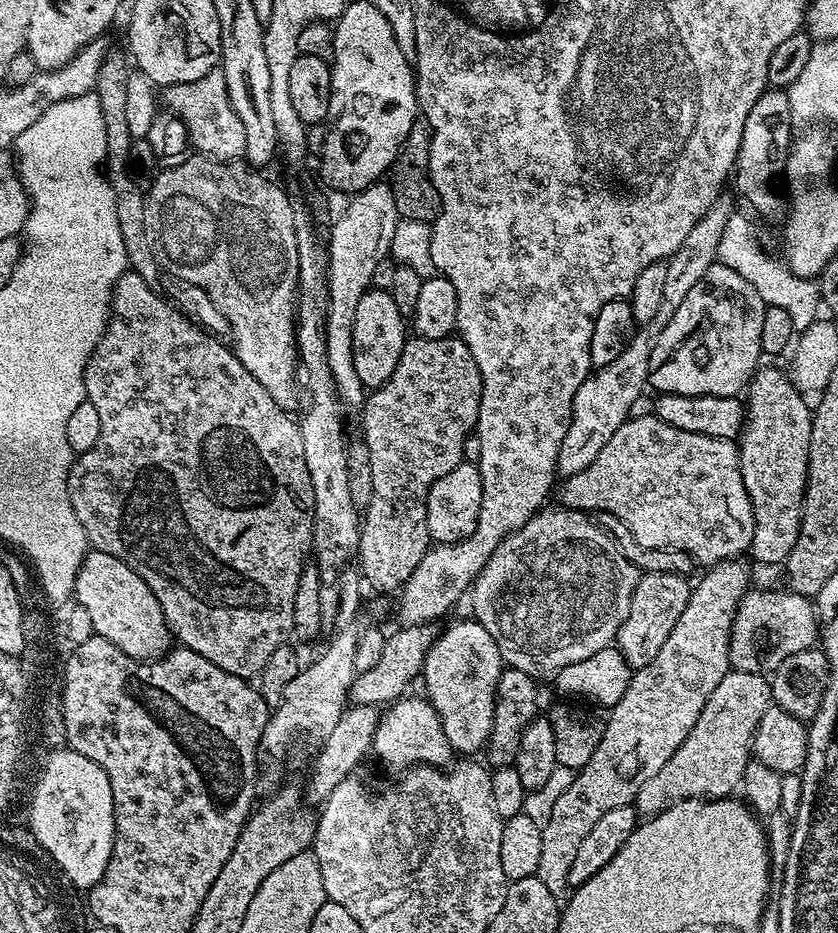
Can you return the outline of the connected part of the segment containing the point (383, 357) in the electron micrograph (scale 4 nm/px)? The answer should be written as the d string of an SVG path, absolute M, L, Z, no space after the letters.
M372 288L364 292L358 301L358 310L354 313L354 370L362 378L365 389L380 388L394 374L398 358L404 349L406 339L406 320L400 315L398 306L394 306L391 291Z

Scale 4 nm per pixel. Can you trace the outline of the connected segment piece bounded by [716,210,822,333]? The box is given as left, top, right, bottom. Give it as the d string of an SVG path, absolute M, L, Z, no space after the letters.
M740 210L733 211L732 217L726 222L722 230L722 239L718 242L716 258L719 263L730 266L730 270L742 274L742 278L746 278L746 282L750 282L750 286L758 290L765 305L786 310L797 333L806 331L817 320L819 312L816 311L821 311L822 308L819 287L811 279L795 276L792 269L779 259L776 261L774 257L767 256L756 241L755 226L740 213Z

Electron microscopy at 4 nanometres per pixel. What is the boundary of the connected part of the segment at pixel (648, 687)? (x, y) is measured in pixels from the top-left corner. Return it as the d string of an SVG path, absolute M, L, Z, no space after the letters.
M733 558L731 560L723 560L717 564L711 565L707 569L708 572L701 578L697 584L694 584L690 598L686 602L686 610L682 610L678 622L674 622L674 630L670 630L666 642L662 642L662 650L658 650L658 658L654 658L654 662L650 662L646 666L635 669L631 673L631 680L628 689L618 703L610 708L607 713L608 725L603 725L600 733L600 741L594 750L594 754L590 754L590 762L586 762L586 766L582 766L576 772L574 782L570 782L570 786L566 790L566 794L562 794L562 798L558 798L558 803L554 805L554 814L550 814L550 822L546 822L546 826L541 829L542 838L542 854L539 855L538 866L534 875L546 885L546 890L557 894L563 893L563 888L569 887L568 875L570 874L570 865L574 862L574 858L578 854L578 846L582 846L582 838L586 838L586 834L590 834L594 822L598 822L598 818L602 818L602 814L606 810L614 810L618 806L626 806L635 801L638 790L642 786L646 786L646 782L650 782L650 778L654 778L654 774L658 774L658 770L662 770L662 766L666 766L666 762L670 762L670 758L674 754L674 750L678 750L678 746L682 746L682 742L686 742L686 738L690 734L690 730L694 730L694 722L698 722L698 714L702 714L702 706L706 706L706 702L710 698L710 694L714 694L714 686L718 686L718 682L722 682L722 678L730 671L730 661L728 659L728 647L732 641L732 623L736 617L736 611L740 605L740 599L750 590L748 584L748 568L743 564L743 559Z

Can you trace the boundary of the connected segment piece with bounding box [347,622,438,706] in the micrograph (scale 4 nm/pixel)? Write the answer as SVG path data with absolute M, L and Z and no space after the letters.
M432 622L397 627L397 632L385 639L378 662L374 662L370 670L353 675L352 683L348 685L347 699L362 706L388 706L401 699L407 693L404 691L411 686L412 679L423 673L428 651L438 635L438 628L435 627L437 625Z

